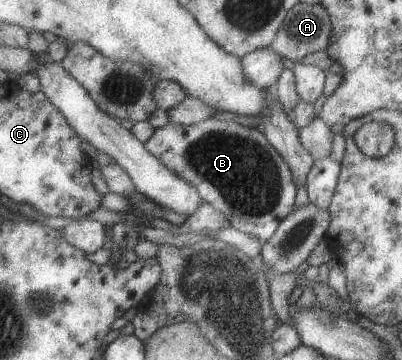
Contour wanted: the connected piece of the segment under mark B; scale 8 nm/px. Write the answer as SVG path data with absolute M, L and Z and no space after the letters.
M205 119L197 124L178 125L167 123L153 131L146 147L164 167L198 191L202 202L227 219L233 229L265 242L279 227L279 223L294 207L297 186L283 157L267 142L260 128L245 127L233 121Z

